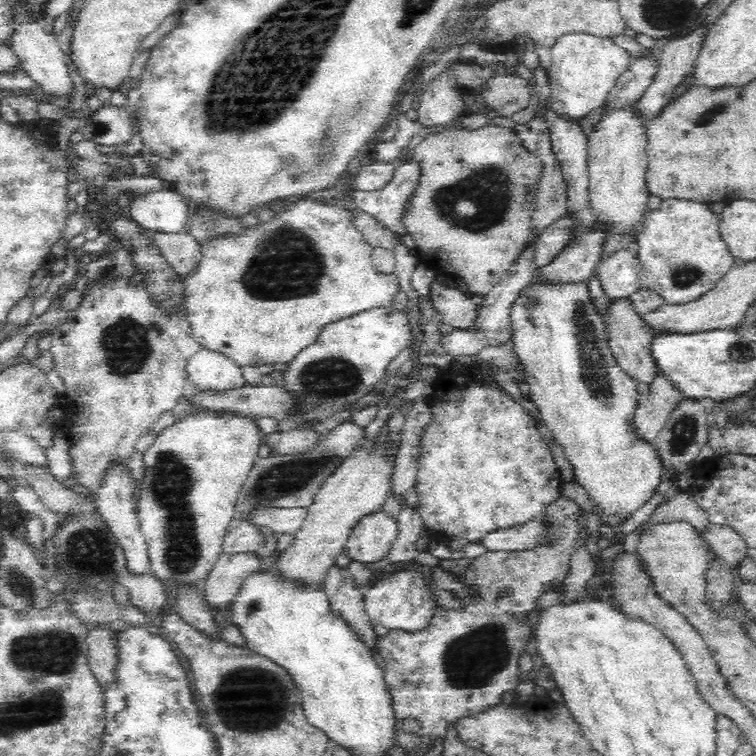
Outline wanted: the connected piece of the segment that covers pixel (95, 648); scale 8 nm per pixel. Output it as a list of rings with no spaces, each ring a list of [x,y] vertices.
[[[91,627],[87,637],[87,663],[98,683],[103,697],[114,682],[116,666],[116,648],[113,648],[113,634],[108,628]]]

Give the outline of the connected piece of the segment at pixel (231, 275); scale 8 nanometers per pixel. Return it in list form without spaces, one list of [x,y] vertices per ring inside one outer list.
[[[302,197],[301,201],[289,205],[287,208],[287,211],[280,212],[280,214],[277,213],[278,218],[276,220],[271,220],[255,228],[248,229],[239,237],[224,237],[201,244],[204,258],[201,260],[200,266],[191,275],[184,278],[184,285],[188,292],[186,317],[191,326],[192,336],[202,347],[224,354],[224,357],[230,358],[239,367],[258,367],[262,366],[262,364],[274,365],[278,363],[288,365],[302,350],[306,349],[306,346],[314,344],[318,340],[319,334],[327,324],[352,316],[352,314],[362,310],[368,310],[374,306],[388,306],[392,302],[394,294],[396,294],[399,281],[397,276],[394,273],[382,275],[374,269],[371,261],[373,248],[366,244],[354,222],[348,220],[348,217],[340,207],[331,204],[322,205],[320,202],[312,202],[309,198]]]

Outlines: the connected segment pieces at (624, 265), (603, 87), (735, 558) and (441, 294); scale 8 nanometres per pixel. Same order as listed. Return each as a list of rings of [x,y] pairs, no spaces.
[[[621,249],[609,255],[596,266],[596,277],[608,299],[621,301],[638,292],[640,286],[640,261],[637,255]]]
[[[576,33],[559,38],[551,48],[551,60],[552,66],[548,70],[551,100],[547,111],[580,120],[604,105],[618,78],[630,68],[633,58],[612,39]]]
[[[712,522],[702,531],[702,535],[707,541],[708,547],[736,573],[748,554],[749,546],[744,538],[732,530],[731,526],[717,525]]]
[[[438,277],[430,282],[429,297],[433,300],[436,310],[442,314],[443,322],[456,328],[468,328],[474,322],[477,306],[472,303],[467,293],[451,288]]]

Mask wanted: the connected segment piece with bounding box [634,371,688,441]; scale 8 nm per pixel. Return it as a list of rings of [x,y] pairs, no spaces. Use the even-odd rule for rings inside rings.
[[[660,371],[652,384],[649,384],[649,394],[640,396],[634,420],[639,434],[653,441],[664,428],[672,411],[686,398],[688,396],[675,385],[675,382]]]

